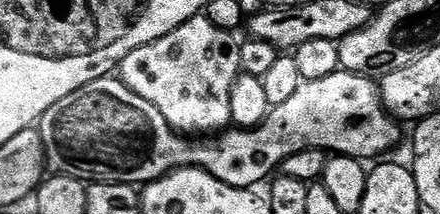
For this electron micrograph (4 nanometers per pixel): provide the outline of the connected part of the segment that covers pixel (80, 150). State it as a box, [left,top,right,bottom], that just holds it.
[37,71,401,189]

